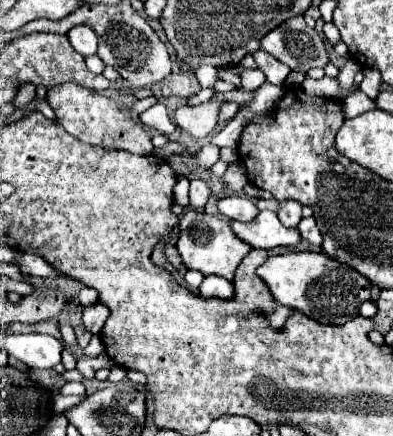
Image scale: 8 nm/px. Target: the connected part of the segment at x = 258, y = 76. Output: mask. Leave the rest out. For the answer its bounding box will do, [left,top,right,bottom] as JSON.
[237,68,265,92]

